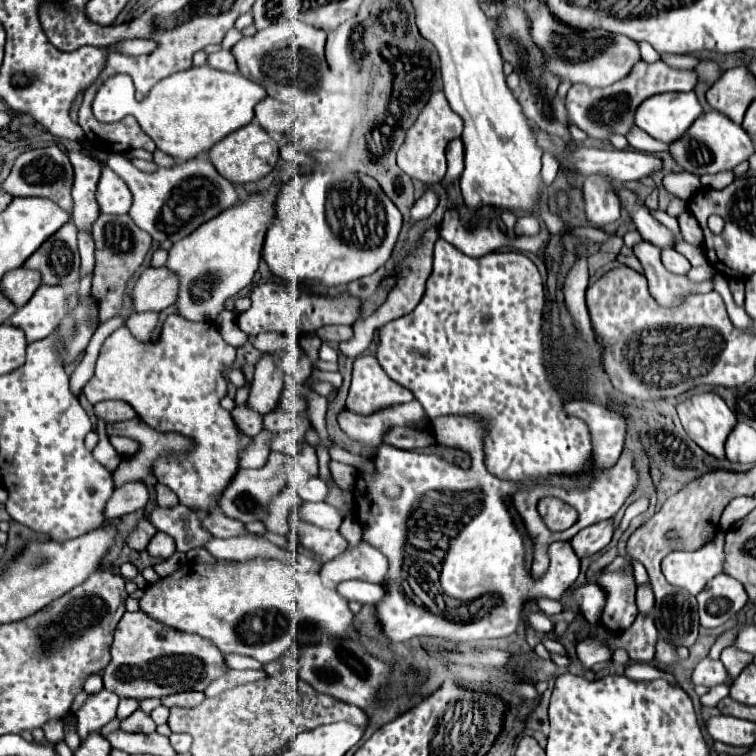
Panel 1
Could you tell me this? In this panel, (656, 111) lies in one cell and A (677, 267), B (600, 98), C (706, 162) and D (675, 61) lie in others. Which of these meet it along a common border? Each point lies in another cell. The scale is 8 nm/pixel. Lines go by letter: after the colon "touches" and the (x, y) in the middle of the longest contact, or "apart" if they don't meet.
A: apart
B: touches (653, 96)
C: touches (687, 130)
D: apart

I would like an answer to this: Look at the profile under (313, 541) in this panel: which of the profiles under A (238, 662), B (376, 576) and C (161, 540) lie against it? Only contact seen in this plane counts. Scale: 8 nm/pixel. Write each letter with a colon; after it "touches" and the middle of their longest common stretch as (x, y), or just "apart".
A: apart
B: touches (335, 556)
C: apart

